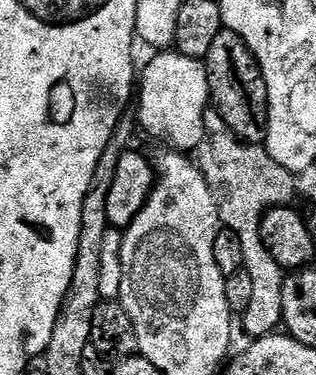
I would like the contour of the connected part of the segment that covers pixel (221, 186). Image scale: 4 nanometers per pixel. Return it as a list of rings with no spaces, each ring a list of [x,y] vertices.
[[[209,108],[204,117],[204,135],[194,151],[194,161],[199,166],[214,200],[218,204],[218,216],[223,229],[238,232],[242,243],[244,271],[250,276],[250,308],[242,316],[244,328],[251,339],[262,338],[279,329],[283,323],[282,288],[286,272],[266,252],[262,244],[260,225],[267,210],[276,206],[290,206],[297,200],[297,175],[291,174],[274,156],[270,156],[263,145],[255,142],[243,142],[218,116],[218,112]]]

